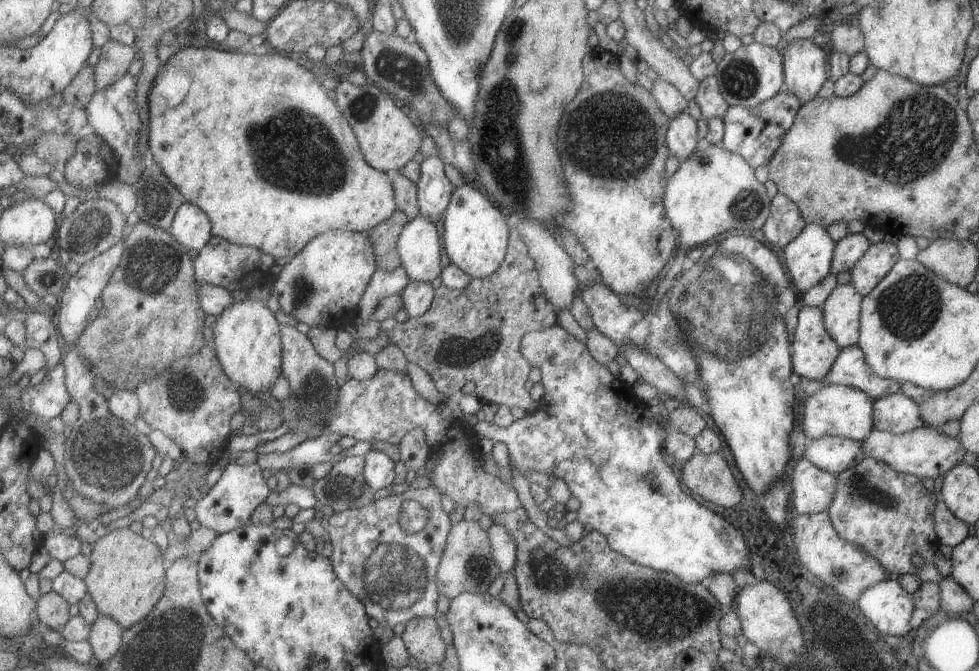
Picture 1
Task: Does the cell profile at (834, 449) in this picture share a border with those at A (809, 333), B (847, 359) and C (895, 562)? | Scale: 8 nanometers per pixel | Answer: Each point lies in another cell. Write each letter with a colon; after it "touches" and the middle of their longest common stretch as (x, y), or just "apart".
A: apart
B: apart
C: touches (851, 467)

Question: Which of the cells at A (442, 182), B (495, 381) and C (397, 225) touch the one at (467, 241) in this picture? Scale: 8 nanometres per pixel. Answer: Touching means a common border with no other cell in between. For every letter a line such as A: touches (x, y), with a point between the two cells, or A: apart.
A: touches (449, 203)
B: touches (502, 261)
C: apart

